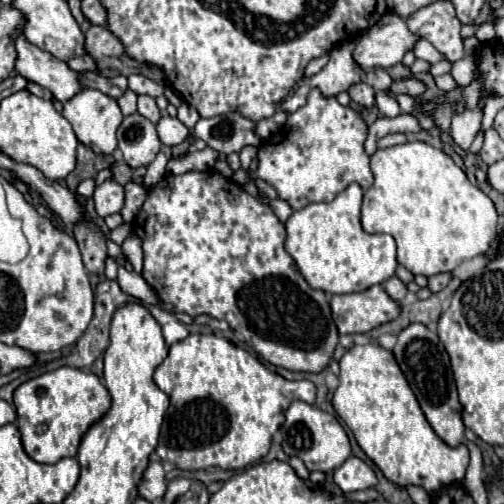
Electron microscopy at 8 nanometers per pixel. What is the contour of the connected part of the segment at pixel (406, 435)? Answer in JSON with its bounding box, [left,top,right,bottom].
[333,342,469,496]

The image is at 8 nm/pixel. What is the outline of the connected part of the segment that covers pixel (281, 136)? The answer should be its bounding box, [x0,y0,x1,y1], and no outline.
[257,90,373,210]

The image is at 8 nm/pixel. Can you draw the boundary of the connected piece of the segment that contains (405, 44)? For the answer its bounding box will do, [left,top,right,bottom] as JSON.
[353,14,417,68]

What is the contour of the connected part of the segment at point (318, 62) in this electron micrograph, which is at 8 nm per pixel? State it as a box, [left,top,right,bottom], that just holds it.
[305,52,329,76]

